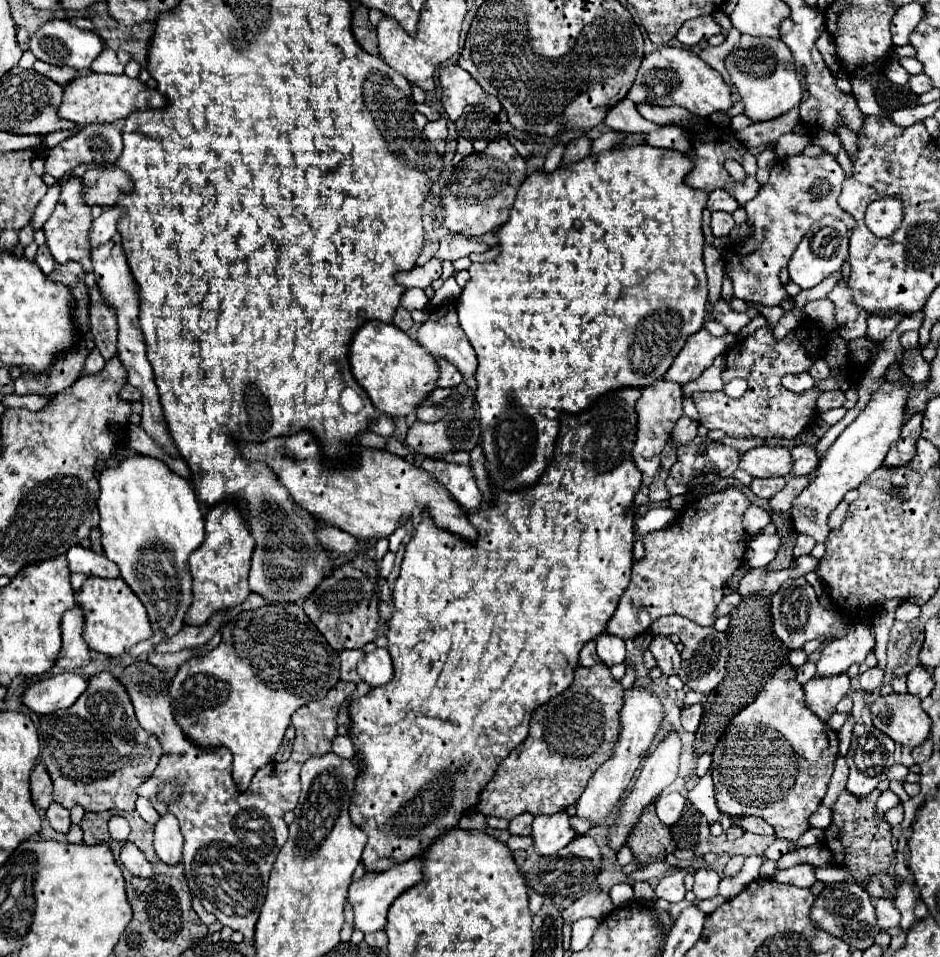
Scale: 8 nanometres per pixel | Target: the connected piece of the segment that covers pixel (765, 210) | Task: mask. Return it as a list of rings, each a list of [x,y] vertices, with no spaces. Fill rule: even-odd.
[[[826,152],[818,158],[806,158],[804,154],[792,156],[772,168],[770,180],[760,188],[758,196],[744,206],[748,214],[746,224],[752,228],[752,234],[724,252],[726,276],[732,280],[736,298],[762,306],[780,306],[784,300],[794,300],[780,282],[780,270],[788,266],[790,256],[810,226],[826,214],[840,218],[850,230],[856,226],[854,216],[838,204],[844,180],[846,176],[840,164]]]

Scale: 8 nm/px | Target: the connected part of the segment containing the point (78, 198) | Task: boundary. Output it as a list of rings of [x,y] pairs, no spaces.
[[[74,176],[74,178],[70,178],[70,182],[66,182],[62,186],[60,202],[56,204],[52,216],[46,220],[46,224],[42,228],[46,234],[46,244],[48,244],[54,260],[58,264],[66,264],[70,260],[76,260],[82,264],[84,272],[90,274],[92,272],[90,244],[88,244],[90,228],[92,228],[92,214],[90,214],[90,208],[82,202],[82,180]]]

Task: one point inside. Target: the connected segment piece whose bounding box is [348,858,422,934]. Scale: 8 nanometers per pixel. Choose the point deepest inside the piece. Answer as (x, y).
(371, 896)

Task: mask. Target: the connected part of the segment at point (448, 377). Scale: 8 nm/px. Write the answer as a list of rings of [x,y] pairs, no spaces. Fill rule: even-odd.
[[[438,358],[438,368],[440,368],[440,376],[436,380],[438,388],[452,388],[452,386],[460,386],[462,384],[462,374],[444,358]]]

